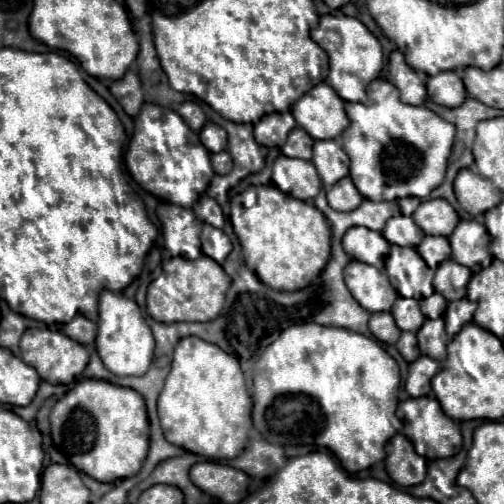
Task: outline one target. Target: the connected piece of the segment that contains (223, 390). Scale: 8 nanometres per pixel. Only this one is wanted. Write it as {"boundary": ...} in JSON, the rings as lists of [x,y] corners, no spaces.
{"boundary":[[[199,337],[179,339],[157,413],[163,435],[173,445],[215,461],[235,459],[245,449],[251,427],[251,397],[239,361]]]}

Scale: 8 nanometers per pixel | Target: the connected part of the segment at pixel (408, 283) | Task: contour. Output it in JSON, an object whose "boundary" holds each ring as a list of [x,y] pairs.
{"boundary":[[[393,245],[385,261],[385,272],[389,275],[391,285],[401,297],[413,297],[421,300],[431,296],[435,291],[433,279],[437,269],[427,267],[414,247]]]}

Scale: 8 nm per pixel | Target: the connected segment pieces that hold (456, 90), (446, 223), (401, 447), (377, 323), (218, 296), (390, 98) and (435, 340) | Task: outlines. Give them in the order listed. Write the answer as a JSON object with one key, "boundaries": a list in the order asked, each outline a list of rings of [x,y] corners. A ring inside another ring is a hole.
{"boundaries":[[[[441,71],[439,75],[429,77],[427,79],[427,93],[429,93],[431,101],[445,105],[445,107],[461,105],[467,97],[465,85],[455,71]]],[[[429,199],[417,207],[413,221],[425,231],[425,235],[449,237],[459,223],[459,215],[445,199]]],[[[395,435],[387,445],[387,459],[385,459],[385,467],[389,477],[401,485],[401,487],[409,487],[409,485],[419,485],[425,475],[427,475],[427,461],[425,457],[417,455],[411,441],[405,435]]],[[[373,313],[368,328],[373,338],[381,343],[397,343],[401,337],[401,329],[395,325],[391,313]]],[[[201,255],[195,261],[173,257],[163,265],[161,277],[157,277],[147,289],[147,313],[161,323],[213,321],[223,309],[229,285],[231,277],[211,257]]],[[[375,79],[367,87],[367,97],[369,105],[345,103],[351,123],[341,133],[341,143],[351,159],[351,179],[355,187],[371,201],[427,197],[445,177],[455,125],[443,121],[423,105],[403,103],[399,89],[385,79]]],[[[427,319],[423,327],[417,331],[417,341],[419,341],[421,355],[427,355],[435,361],[445,361],[449,337],[445,333],[443,319],[435,319],[435,321]]]]}

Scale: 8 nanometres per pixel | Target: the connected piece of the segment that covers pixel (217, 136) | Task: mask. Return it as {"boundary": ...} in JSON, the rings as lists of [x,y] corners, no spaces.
{"boundary":[[[207,123],[201,133],[199,133],[203,145],[211,151],[211,153],[219,153],[227,147],[227,133],[223,127],[215,125],[215,123]]]}

